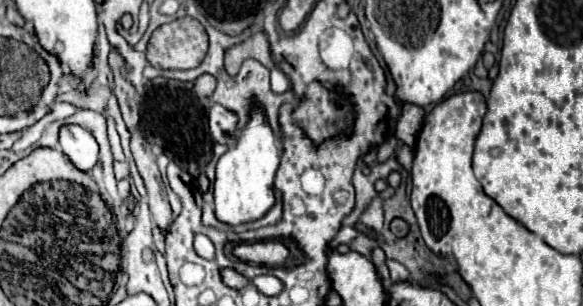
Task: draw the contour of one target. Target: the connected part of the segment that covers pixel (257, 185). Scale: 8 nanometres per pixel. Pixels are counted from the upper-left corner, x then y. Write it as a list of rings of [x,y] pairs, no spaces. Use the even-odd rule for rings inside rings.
[[[261,109],[251,111],[251,121],[241,131],[237,145],[227,149],[227,153],[219,159],[215,169],[215,217],[227,225],[241,225],[249,221],[261,219],[275,205],[275,173],[279,167],[281,155],[275,145],[273,131],[265,121],[265,113]]]

